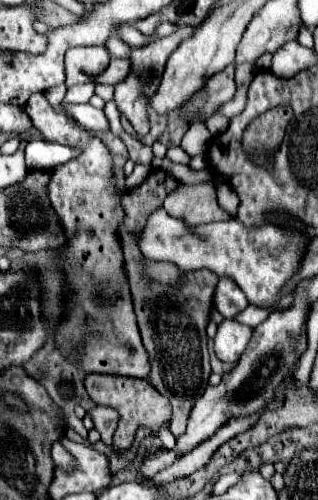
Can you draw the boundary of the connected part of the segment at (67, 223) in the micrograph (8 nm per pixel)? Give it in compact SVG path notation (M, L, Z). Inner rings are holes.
M31 95L25 111L47 141L83 149L77 159L55 167L49 181L51 205L57 211L63 229L67 231L67 245L57 261L65 267L67 279L71 281L67 313L61 323L57 343L61 345L63 353L81 347L83 355L79 357L79 367L87 373L111 373L147 379L151 371L149 355L137 329L121 241L117 237L117 225L123 219L123 209L121 195L117 195L111 185L113 157L97 137L91 137L67 115L55 113L45 95ZM103 281L117 281L123 285L121 297L115 297L115 303L109 307L101 305L101 295L97 293L97 285Z

